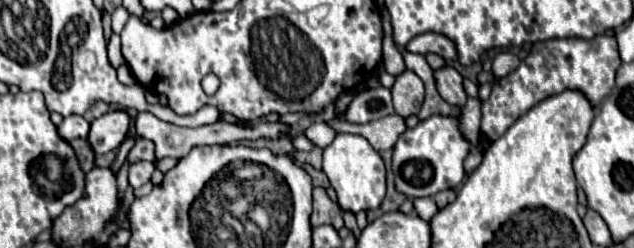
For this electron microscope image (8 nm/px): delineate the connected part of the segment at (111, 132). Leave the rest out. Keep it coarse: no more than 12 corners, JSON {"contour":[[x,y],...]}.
{"contour":[[109,111],[91,123],[95,153],[117,149],[129,131],[127,111]]}

